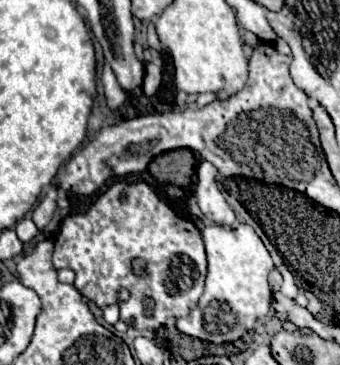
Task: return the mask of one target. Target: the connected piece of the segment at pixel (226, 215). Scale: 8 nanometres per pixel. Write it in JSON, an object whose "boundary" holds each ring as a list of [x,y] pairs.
{"boundary":[[[202,162],[198,166],[198,182],[194,188],[194,196],[198,200],[198,206],[206,218],[210,218],[216,224],[232,224],[234,222],[234,212],[230,210],[228,202],[218,190],[218,180],[216,180],[216,168],[212,164]]]}

